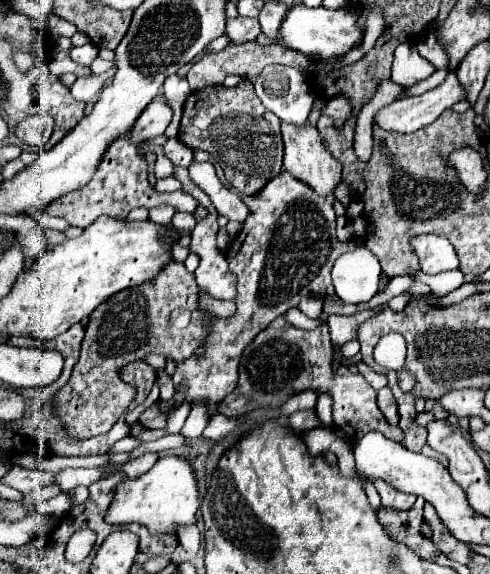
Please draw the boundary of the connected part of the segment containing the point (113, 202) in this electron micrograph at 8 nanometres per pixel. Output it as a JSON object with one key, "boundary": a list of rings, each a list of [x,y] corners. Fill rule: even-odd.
{"boundary":[[[126,132],[126,136],[120,136],[118,140],[112,142],[108,152],[104,154],[104,160],[102,160],[98,172],[84,188],[54,200],[48,208],[44,208],[44,212],[54,214],[54,216],[62,216],[71,226],[80,228],[90,226],[100,216],[126,218],[130,214],[130,210],[138,208],[138,206],[152,208],[152,206],[160,206],[160,204],[170,204],[178,212],[194,214],[198,208],[198,202],[190,194],[182,192],[182,190],[170,192],[170,194],[160,194],[156,190],[152,190],[152,186],[148,184],[146,160],[144,160],[144,156],[138,154],[138,146],[130,144],[128,136],[130,136],[130,132]]]}

